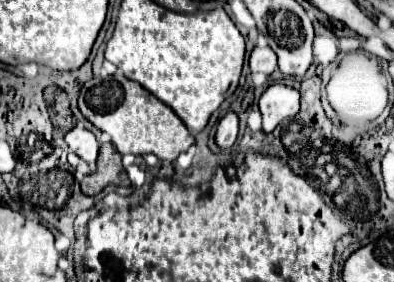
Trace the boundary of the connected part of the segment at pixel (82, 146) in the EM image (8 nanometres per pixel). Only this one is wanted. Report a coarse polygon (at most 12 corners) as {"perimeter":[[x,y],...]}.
{"perimeter":[[74,111],[75,126],[65,134],[69,148],[91,168],[99,142],[84,126],[85,117]]}

